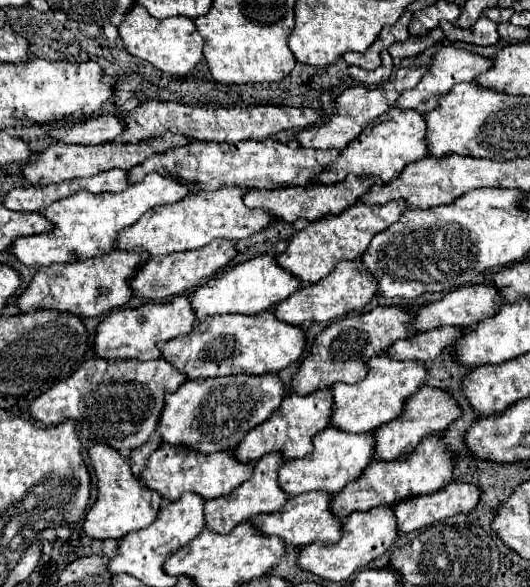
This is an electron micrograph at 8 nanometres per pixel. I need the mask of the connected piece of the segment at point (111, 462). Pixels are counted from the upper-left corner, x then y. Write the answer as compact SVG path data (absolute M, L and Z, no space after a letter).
M98 443L90 449L90 465L96 471L96 479L98 479L98 499L88 511L84 521L84 531L88 537L122 539L130 531L146 529L156 521L164 503L164 497L160 497L160 493L148 489L146 485L140 485L140 479L130 469L128 457L124 457L120 451L104 443Z

